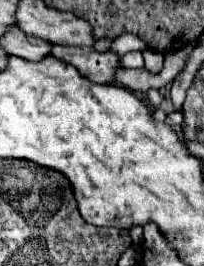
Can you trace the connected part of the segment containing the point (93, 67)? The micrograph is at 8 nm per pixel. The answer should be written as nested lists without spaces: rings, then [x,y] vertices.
[[[53,44],[51,56],[75,66],[81,76],[85,76],[91,82],[105,84],[113,82],[113,72],[119,66],[119,58],[111,52],[95,52],[89,46],[59,46]]]

